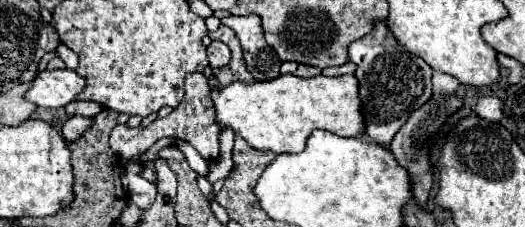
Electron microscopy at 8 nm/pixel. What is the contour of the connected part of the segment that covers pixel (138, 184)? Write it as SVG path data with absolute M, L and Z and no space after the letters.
M128 161L124 165L122 183L124 183L124 191L126 191L128 199L134 205L138 205L140 209L148 209L154 203L156 185L146 181L144 177L140 177L140 169L142 169L142 165L138 161Z

